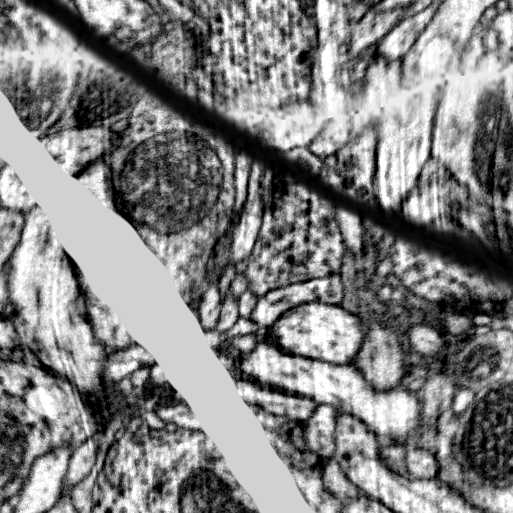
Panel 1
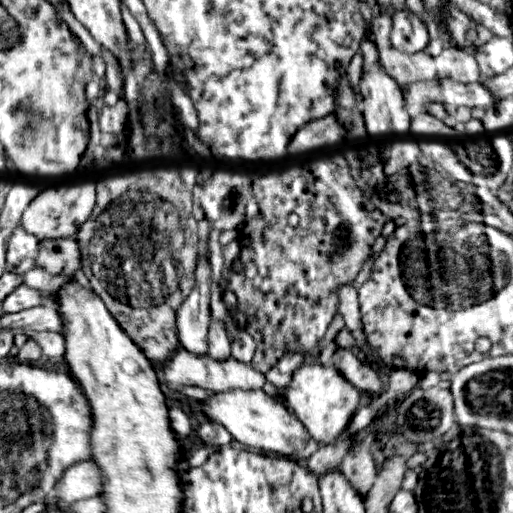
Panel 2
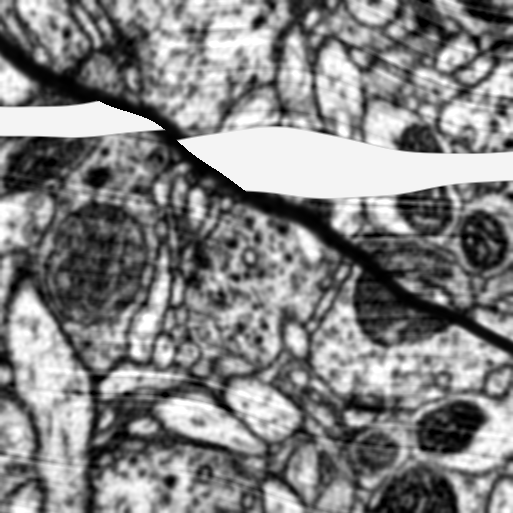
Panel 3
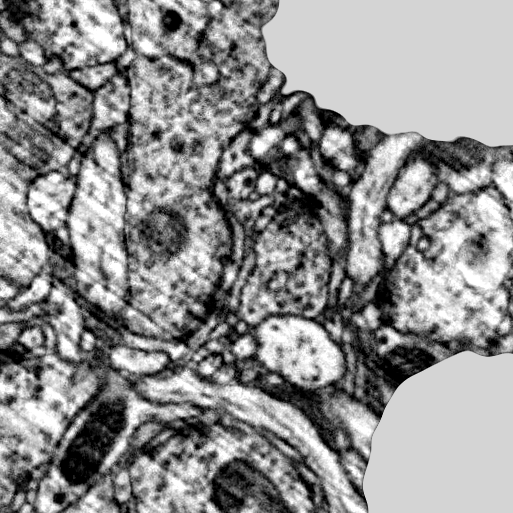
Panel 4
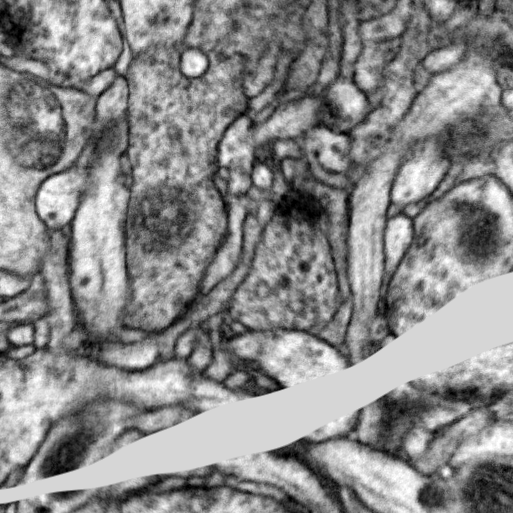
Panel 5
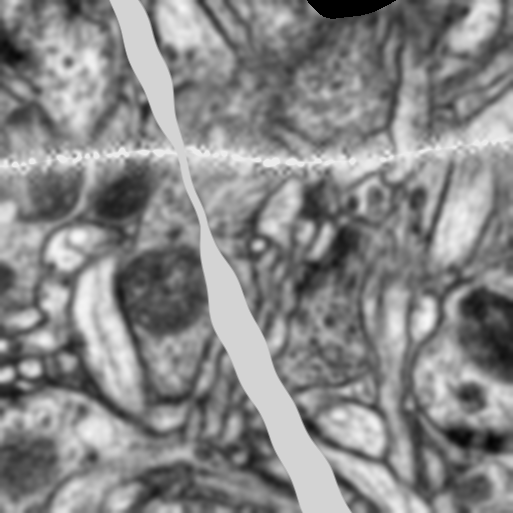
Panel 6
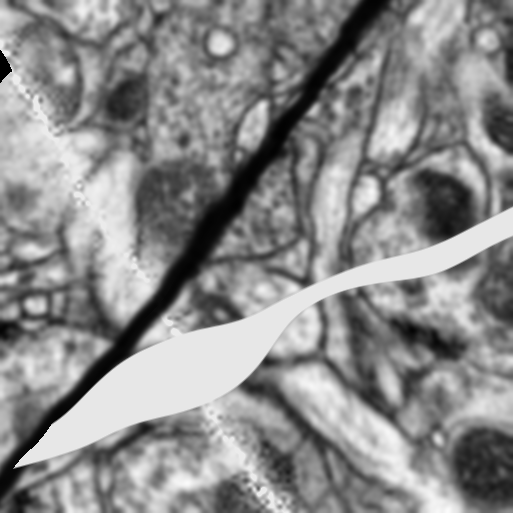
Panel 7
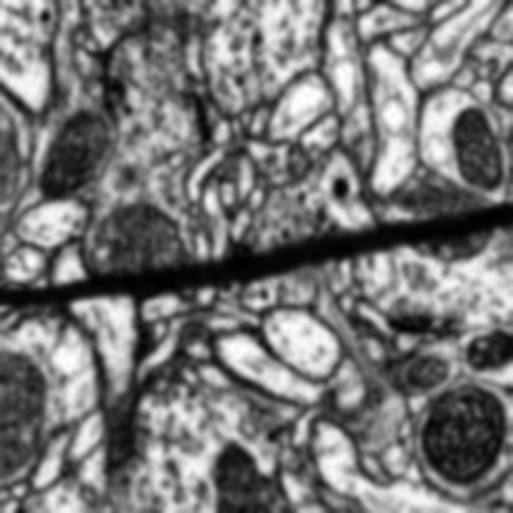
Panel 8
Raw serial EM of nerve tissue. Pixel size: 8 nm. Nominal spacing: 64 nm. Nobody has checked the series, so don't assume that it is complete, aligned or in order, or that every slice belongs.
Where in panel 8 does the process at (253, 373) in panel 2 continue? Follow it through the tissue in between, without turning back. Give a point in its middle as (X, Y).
(167, 302)

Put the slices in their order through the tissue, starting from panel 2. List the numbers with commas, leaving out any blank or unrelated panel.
2, 3, 8, 1, 6, 7, 5, 4

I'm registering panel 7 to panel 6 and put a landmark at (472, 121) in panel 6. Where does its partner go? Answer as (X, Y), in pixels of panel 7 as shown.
(414, 9)

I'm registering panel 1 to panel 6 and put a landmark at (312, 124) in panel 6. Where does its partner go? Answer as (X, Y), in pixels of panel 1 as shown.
(240, 82)

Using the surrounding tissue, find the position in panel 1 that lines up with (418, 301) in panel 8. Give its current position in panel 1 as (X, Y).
(472, 283)

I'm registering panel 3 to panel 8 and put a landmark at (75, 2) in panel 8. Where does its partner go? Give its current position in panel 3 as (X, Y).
(30, 45)

